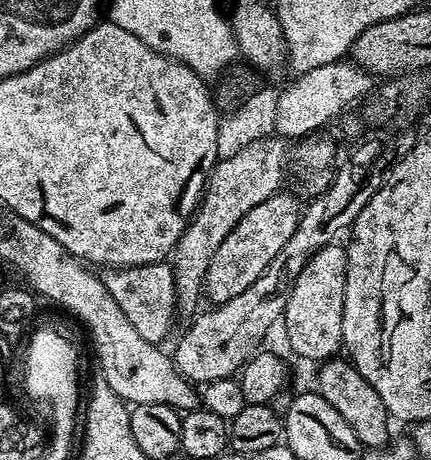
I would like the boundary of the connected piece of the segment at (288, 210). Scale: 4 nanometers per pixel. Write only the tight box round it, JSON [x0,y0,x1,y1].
[204,192,302,303]

